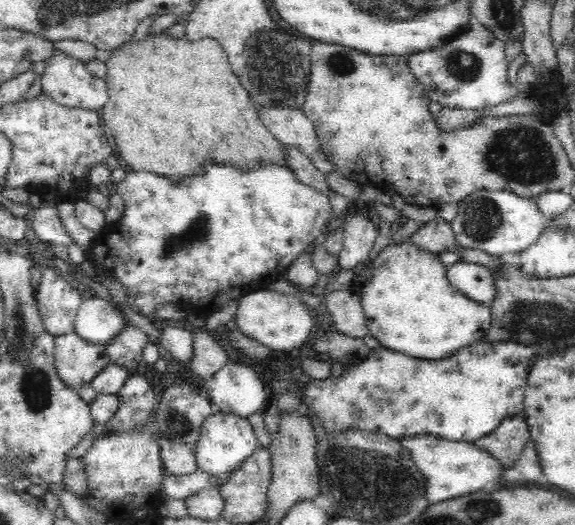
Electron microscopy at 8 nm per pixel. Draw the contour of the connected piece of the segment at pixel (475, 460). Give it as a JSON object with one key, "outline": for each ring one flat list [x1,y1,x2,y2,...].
{"outline":[[416,435,411,439,400,439,400,442,409,450,418,471,426,477,426,499,430,500,430,504,476,492,492,480,499,482,505,470,497,457,472,443,452,442,432,435]]}

